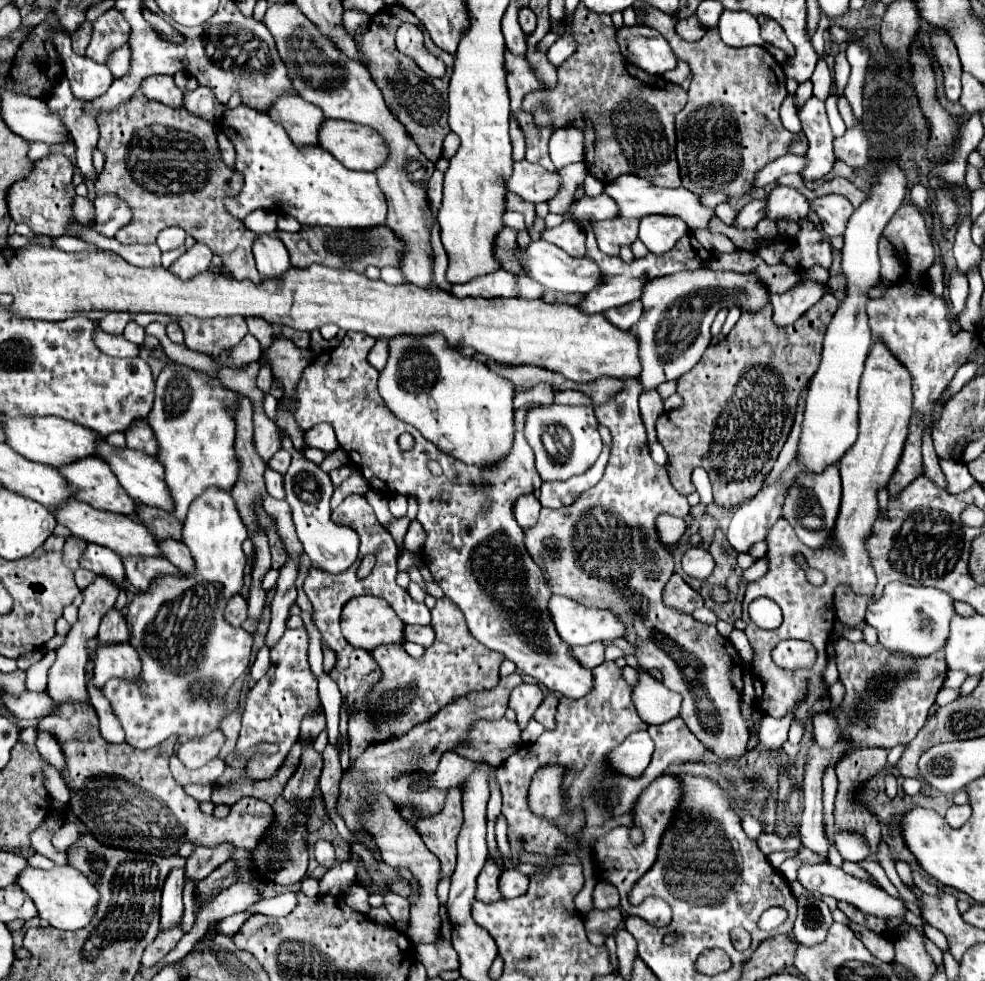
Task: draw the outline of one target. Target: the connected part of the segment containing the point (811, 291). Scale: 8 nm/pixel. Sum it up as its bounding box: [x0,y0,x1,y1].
[772,279,826,326]

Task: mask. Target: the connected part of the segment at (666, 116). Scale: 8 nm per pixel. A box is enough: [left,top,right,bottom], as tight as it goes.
[522,4,686,188]

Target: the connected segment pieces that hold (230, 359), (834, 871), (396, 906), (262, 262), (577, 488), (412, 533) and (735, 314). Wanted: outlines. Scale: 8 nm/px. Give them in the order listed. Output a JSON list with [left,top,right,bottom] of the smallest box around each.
[[216,334,262,366],[797,862,908,920],[378,890,410,922],[254,234,292,278],[540,448,608,508],[404,520,424,552],[712,306,740,344]]

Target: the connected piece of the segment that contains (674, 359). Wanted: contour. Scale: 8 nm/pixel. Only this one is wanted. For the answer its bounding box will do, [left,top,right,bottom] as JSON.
[634,268,770,390]

